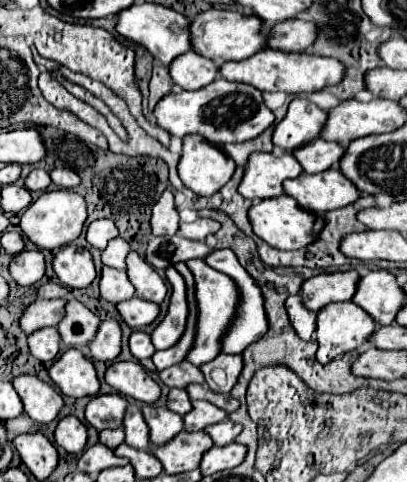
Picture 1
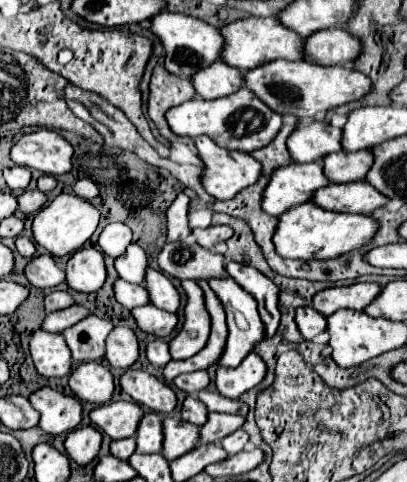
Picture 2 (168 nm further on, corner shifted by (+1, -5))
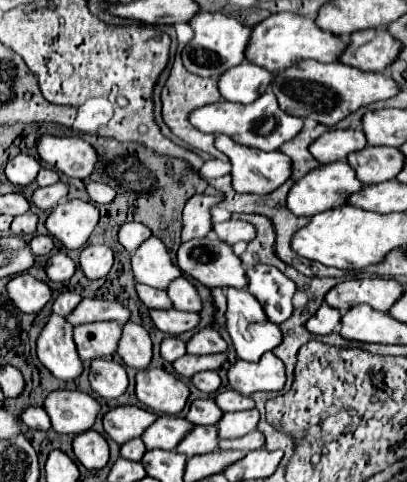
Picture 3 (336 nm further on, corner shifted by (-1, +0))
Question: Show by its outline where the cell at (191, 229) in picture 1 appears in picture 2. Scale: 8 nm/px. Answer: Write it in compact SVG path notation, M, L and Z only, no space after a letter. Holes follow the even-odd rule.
M209 226L209 228L193 228L191 234L197 238L197 244L203 248L213 248L217 242L225 242L233 236L233 228L229 226Z

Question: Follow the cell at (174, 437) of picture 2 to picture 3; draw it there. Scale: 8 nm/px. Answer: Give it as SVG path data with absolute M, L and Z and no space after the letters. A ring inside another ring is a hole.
M211 425L211 427L193 427L193 431L179 443L177 451L179 453L185 453L187 457L193 457L193 455L205 455L205 453L211 453L217 449L217 443L219 443L219 437L217 437L217 427Z

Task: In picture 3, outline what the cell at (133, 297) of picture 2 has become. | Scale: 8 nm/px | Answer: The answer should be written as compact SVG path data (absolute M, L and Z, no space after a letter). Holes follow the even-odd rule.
M139 283L137 285L137 295L149 309L171 309L173 307L171 299L161 289L153 289L153 287L147 287L147 285Z

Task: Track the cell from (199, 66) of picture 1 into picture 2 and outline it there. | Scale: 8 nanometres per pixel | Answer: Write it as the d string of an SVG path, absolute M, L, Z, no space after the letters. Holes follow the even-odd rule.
M217 60L209 68L201 68L199 72L195 72L191 76L191 84L199 98L213 100L239 90L243 86L243 78L237 68Z

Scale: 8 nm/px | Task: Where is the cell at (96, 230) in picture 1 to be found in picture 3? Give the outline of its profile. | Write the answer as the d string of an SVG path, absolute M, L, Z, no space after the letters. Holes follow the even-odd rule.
M131 221L131 223L125 223L125 225L119 229L119 243L121 243L129 253L133 253L133 251L137 251L139 245L145 243L151 235L153 235L153 233L151 233L149 227L145 227L143 223Z

